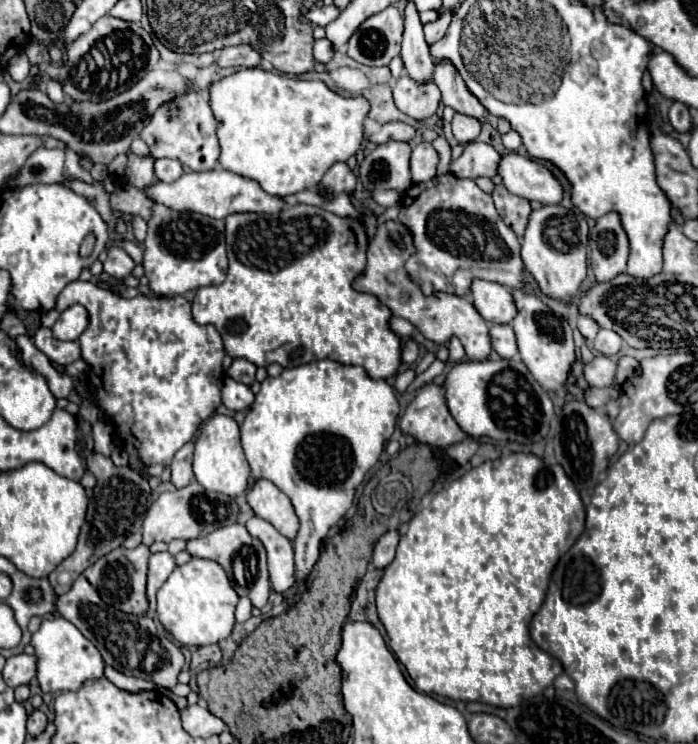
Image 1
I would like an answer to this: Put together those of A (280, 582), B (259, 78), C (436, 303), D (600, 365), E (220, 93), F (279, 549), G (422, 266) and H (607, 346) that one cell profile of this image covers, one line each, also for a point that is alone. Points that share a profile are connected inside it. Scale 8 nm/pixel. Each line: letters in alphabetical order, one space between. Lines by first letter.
A F
B E
C
D
G
H

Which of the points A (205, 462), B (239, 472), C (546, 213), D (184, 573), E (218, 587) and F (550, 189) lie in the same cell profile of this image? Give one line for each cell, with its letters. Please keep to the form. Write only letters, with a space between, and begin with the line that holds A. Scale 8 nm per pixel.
A B
C
D E
F

